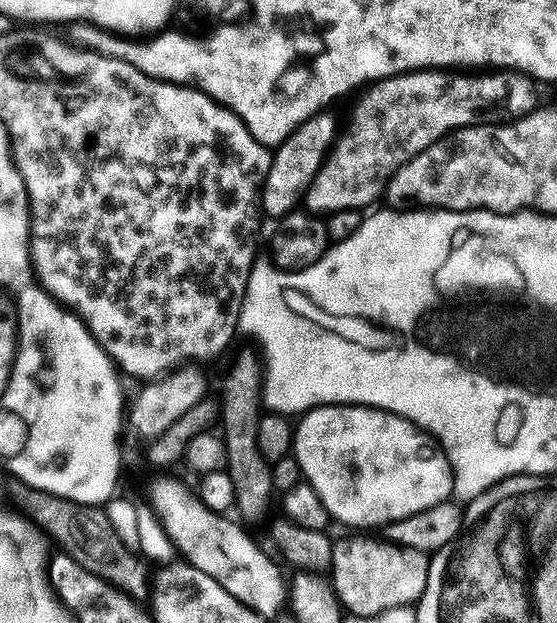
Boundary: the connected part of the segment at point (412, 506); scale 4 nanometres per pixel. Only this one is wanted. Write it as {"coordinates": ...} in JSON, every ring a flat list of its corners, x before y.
{"coordinates":[[317,406,313,410,307,410,300,415,293,431,293,449,291,454,301,466,304,481,319,492,319,500,327,508,330,519,346,522,349,526,378,526,384,528,390,522,398,522,407,516,415,516,415,512,423,512,423,508,431,508,440,502,450,501,453,494,453,469,449,466,449,458,441,451,441,444,429,431,416,426,409,418,401,414,393,414,390,410,377,410,373,406]]}

